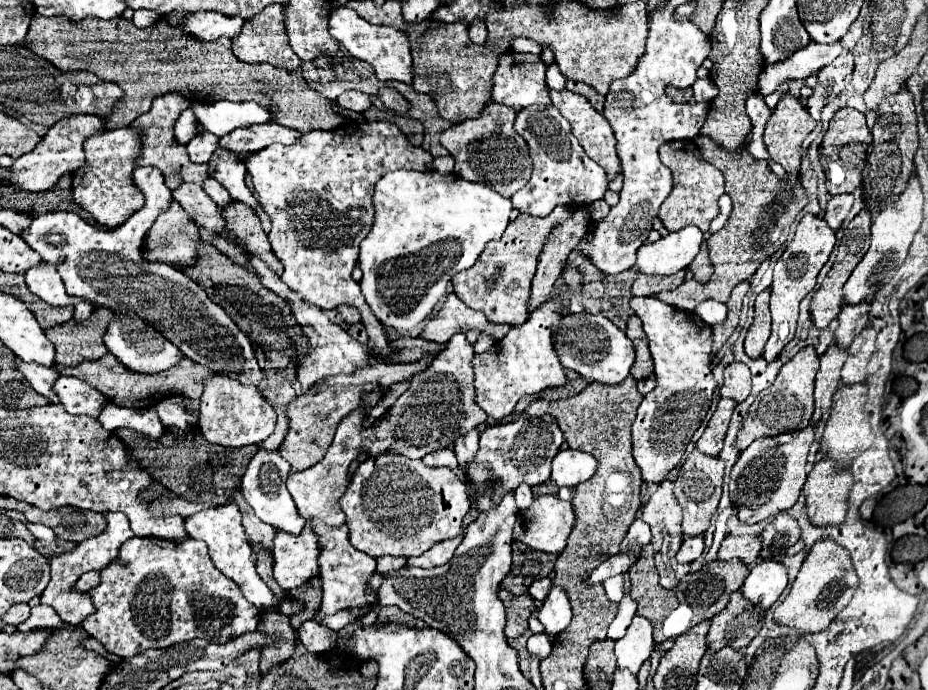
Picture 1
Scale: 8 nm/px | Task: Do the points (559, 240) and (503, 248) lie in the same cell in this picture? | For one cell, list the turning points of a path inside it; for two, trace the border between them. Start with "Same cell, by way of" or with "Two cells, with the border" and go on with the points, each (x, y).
Two cells, with the border (536, 272), (540, 253), (542, 253), (542, 249), (544, 249), (544, 245), (547, 243), (551, 230), (554, 230), (555, 226), (561, 225), (572, 216)

